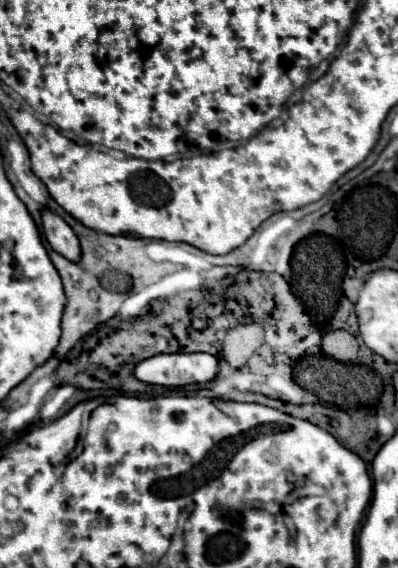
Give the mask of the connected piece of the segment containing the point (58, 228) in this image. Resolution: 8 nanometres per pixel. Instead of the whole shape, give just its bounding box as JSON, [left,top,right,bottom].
[42,210,80,260]

